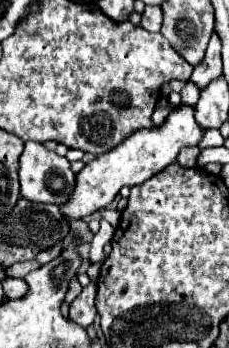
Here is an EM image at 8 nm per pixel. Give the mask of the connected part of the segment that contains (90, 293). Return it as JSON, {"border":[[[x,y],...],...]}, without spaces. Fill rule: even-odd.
{"border":[[[90,283],[70,305],[70,319],[84,329],[88,329],[96,319],[96,307],[94,307],[96,291],[98,291],[96,283]]]}

